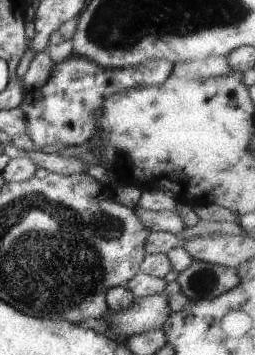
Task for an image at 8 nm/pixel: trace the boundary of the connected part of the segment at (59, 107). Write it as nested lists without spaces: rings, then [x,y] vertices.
[[[70,55],[68,59],[53,66],[43,87],[26,90],[19,107],[26,118],[27,135],[33,140],[36,149],[47,145],[87,145],[96,130],[94,111],[106,97],[135,86],[163,83],[173,68],[170,61],[148,59],[131,67],[105,69],[89,58]]]

